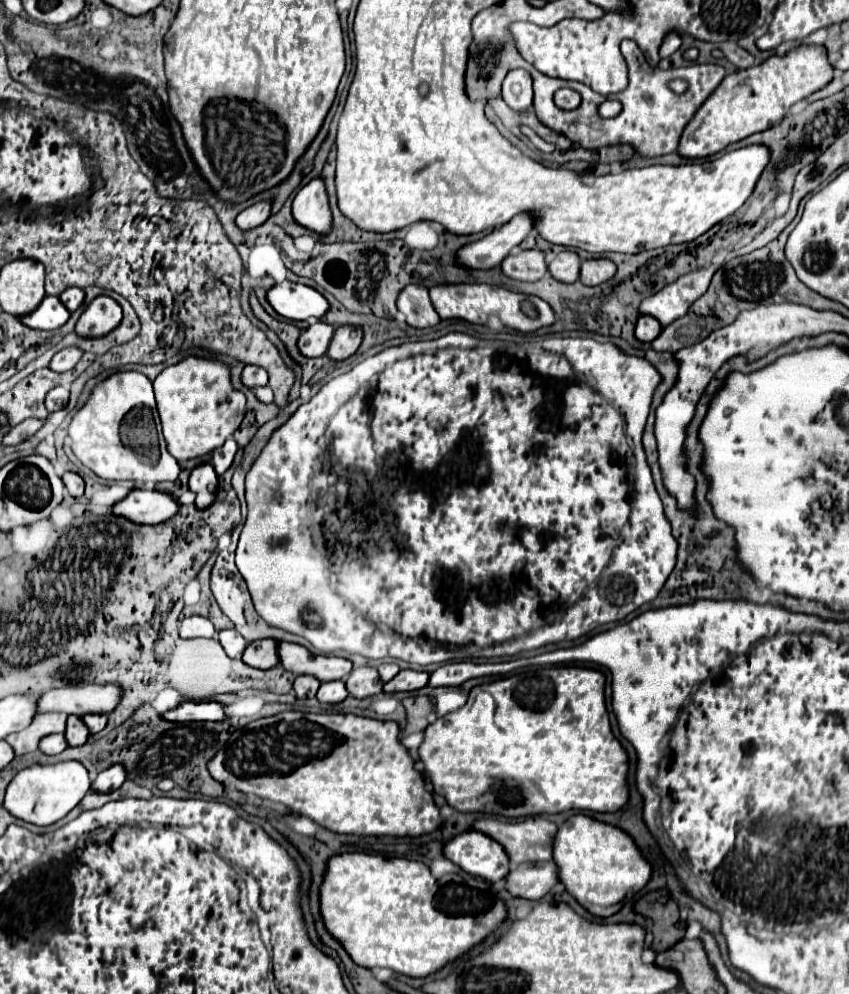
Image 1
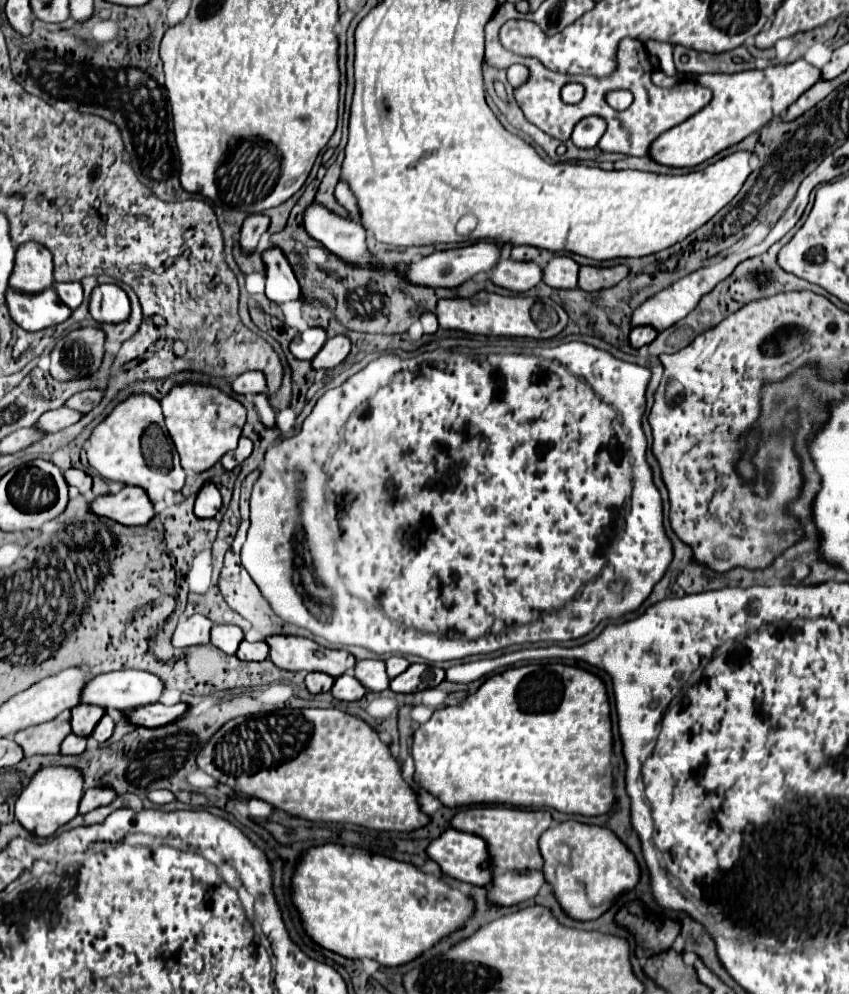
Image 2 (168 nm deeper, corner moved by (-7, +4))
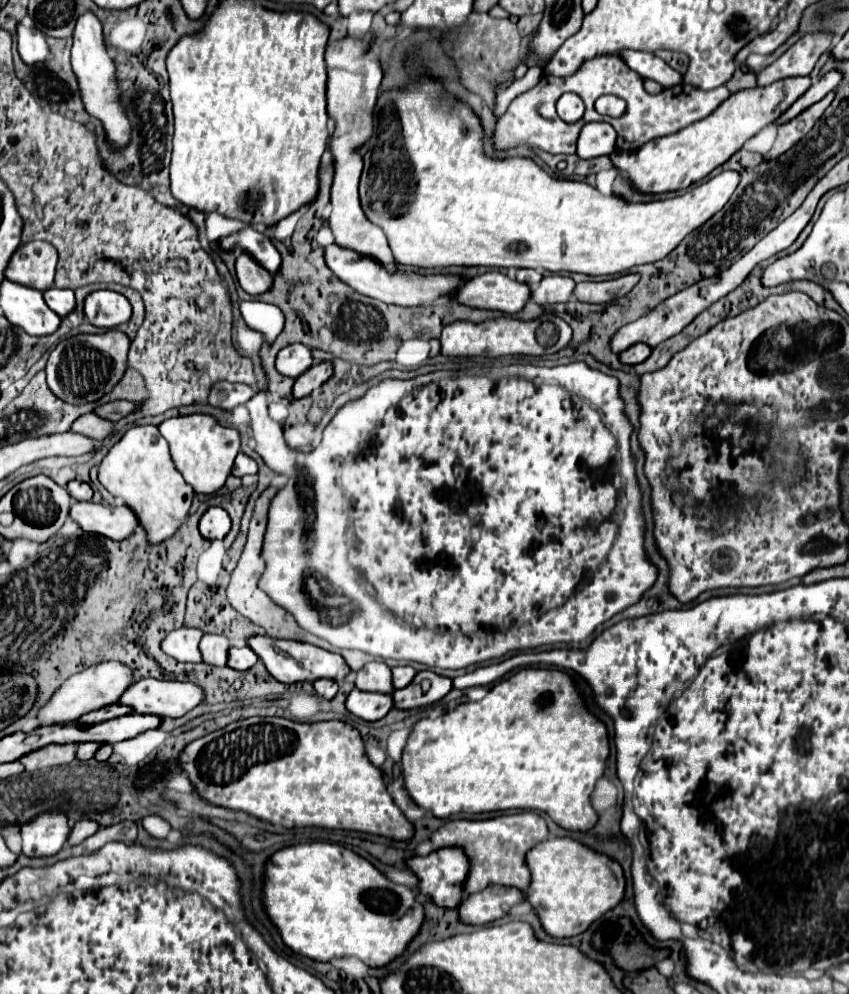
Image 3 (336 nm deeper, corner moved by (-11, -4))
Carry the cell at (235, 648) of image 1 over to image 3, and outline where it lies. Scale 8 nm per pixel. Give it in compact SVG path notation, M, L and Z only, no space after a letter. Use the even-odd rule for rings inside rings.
M204 634L202 640L200 640L202 660L206 664L212 664L212 666L226 666L226 662L228 662L228 648L230 648L230 642L224 636Z

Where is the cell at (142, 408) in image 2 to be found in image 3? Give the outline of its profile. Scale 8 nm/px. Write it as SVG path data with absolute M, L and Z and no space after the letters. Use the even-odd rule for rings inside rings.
M152 424L132 426L122 440L110 448L98 466L98 480L116 500L128 504L136 512L152 544L170 538L186 520L192 504L194 490L176 470L166 438L158 432L158 426Z

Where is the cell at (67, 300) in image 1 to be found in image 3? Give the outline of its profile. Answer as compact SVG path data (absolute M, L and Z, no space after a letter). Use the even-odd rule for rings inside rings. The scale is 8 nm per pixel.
M50 288L50 290L44 292L44 300L62 318L76 308L76 296L74 296L74 290L70 290L70 288L66 288L66 290L62 290L62 288Z

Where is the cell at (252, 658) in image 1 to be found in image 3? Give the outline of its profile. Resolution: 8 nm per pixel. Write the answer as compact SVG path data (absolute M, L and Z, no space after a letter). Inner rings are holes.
M248 646L244 648L232 648L230 656L228 656L228 666L234 670L248 670L250 666L254 666L258 662L256 652Z

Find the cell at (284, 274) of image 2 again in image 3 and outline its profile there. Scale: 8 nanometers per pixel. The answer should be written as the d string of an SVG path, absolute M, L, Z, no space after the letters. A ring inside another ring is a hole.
M244 226L238 234L220 238L220 246L224 250L232 250L240 246L242 250L250 252L250 256L256 262L260 262L260 266L264 266L270 274L276 274L276 270L280 270L280 262L282 262L280 252L274 248L270 238L266 238L256 226Z

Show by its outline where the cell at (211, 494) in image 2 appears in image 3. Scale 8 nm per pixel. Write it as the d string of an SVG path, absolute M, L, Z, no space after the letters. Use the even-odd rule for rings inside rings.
M210 506L200 518L200 534L208 540L224 538L230 530L230 516L220 506Z

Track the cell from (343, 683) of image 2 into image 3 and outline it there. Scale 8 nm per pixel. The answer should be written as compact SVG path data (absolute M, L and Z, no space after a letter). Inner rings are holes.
M352 690L346 700L346 708L368 722L380 720L386 716L386 712L392 708L392 696L390 694L378 694L378 692L360 692Z

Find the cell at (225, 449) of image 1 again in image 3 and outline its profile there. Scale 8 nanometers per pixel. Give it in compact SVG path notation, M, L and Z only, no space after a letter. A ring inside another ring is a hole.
M240 452L240 454L236 456L232 474L234 474L234 476L244 476L244 474L256 474L256 472L258 472L256 462L254 462L250 456L246 456L244 452Z

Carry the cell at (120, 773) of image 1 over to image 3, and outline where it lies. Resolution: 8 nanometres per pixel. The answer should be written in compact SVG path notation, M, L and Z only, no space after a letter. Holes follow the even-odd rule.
M82 818L80 822L74 824L72 832L70 832L70 838L68 838L68 844L80 844L84 838L88 838L92 832L96 832L100 828L98 822L92 822L88 818Z

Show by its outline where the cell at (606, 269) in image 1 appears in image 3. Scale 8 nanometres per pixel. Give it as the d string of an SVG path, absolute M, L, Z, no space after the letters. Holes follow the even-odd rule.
M626 274L606 282L580 282L574 288L574 296L580 302L604 304L628 294L638 284L638 280L640 280L640 274Z

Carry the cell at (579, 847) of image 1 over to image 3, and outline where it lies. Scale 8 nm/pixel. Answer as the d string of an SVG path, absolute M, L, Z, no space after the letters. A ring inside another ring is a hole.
M548 838L528 852L526 862L532 872L526 900L536 908L542 926L554 938L582 934L594 920L616 908L624 898L626 878L622 866L574 838Z

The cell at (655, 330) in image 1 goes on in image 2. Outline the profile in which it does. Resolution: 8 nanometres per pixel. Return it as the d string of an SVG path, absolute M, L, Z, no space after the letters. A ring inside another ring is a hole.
M638 326L630 332L630 346L632 348L642 348L642 346L650 344L656 336L658 336L658 332L652 330L652 326Z

